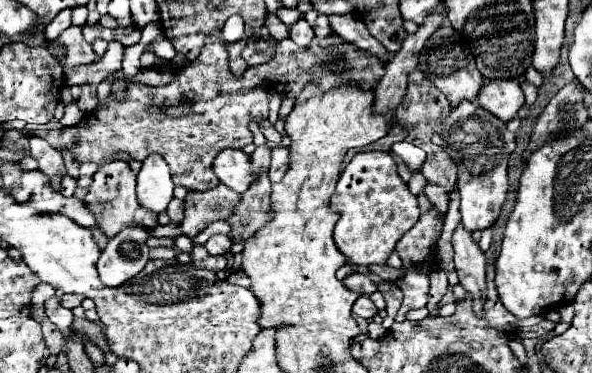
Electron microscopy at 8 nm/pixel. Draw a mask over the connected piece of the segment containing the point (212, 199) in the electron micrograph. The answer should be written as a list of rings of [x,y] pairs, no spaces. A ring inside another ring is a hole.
[[[217,185],[209,191],[189,191],[185,197],[185,219],[181,223],[183,233],[193,239],[209,223],[229,217],[233,207],[239,203],[239,193],[225,185]]]

